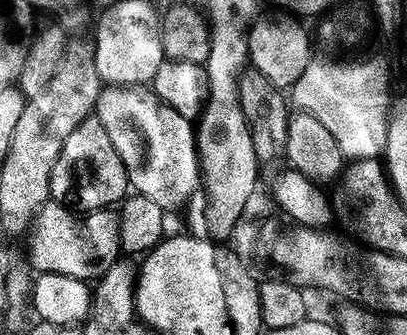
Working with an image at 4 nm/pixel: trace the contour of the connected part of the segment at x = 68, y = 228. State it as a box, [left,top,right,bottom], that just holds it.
[26,201,120,280]

